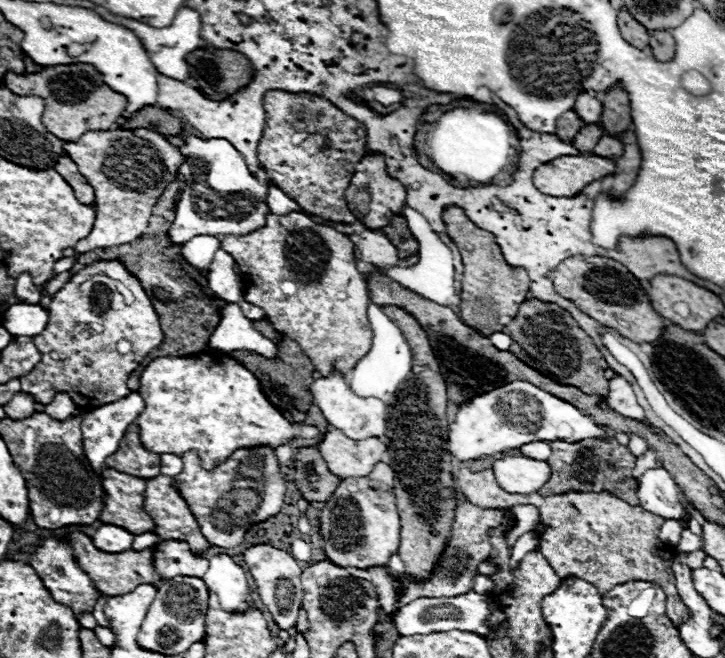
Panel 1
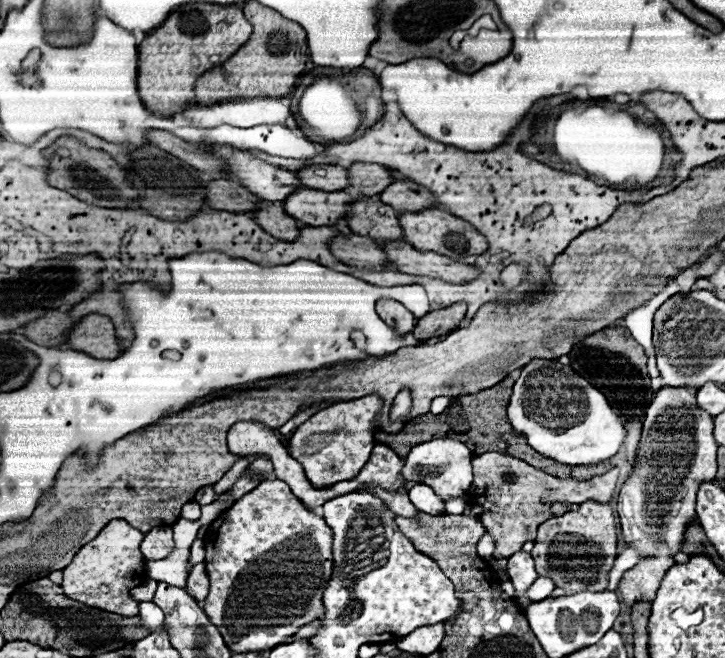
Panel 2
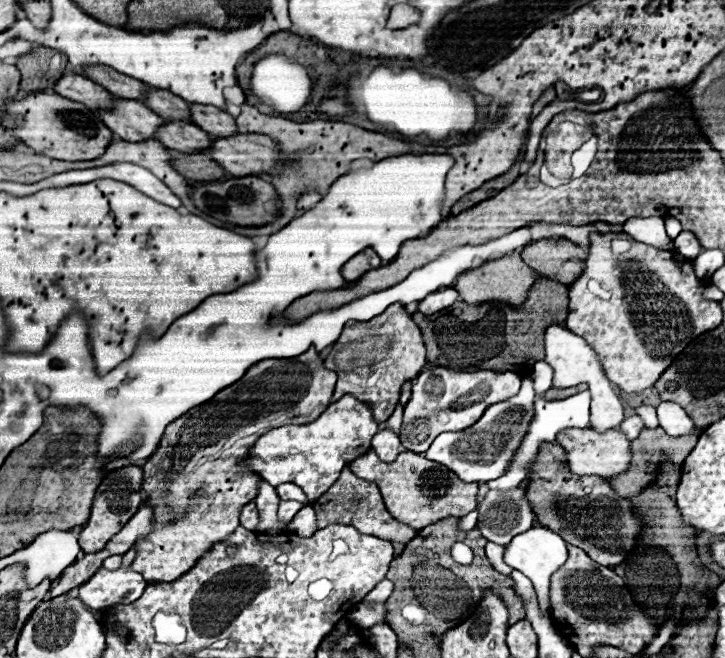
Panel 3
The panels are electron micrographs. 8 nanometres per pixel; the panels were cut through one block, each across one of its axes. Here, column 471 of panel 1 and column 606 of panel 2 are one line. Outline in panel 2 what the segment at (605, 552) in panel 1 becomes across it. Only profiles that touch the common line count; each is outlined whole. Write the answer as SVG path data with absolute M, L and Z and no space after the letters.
M484 452L472 458L474 480L466 494L472 504L482 508L480 522L494 538L494 558L508 558L518 552L528 538L534 538L536 528L550 518L550 504L566 502L578 504L586 498L598 498L598 502L610 502L618 482L618 468L610 468L604 474L596 474L590 480L560 480L544 470L538 470L524 460L502 452Z

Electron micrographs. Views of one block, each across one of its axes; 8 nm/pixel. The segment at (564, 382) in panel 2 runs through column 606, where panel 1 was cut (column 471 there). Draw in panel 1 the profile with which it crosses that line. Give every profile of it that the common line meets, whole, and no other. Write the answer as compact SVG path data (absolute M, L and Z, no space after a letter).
M514 380L466 402L450 426L448 446L458 460L466 462L492 456L494 452L504 452L508 448L520 448L532 440L580 442L586 438L600 438L604 432L604 428L594 424L590 416L582 414L570 402L548 394L526 380Z

